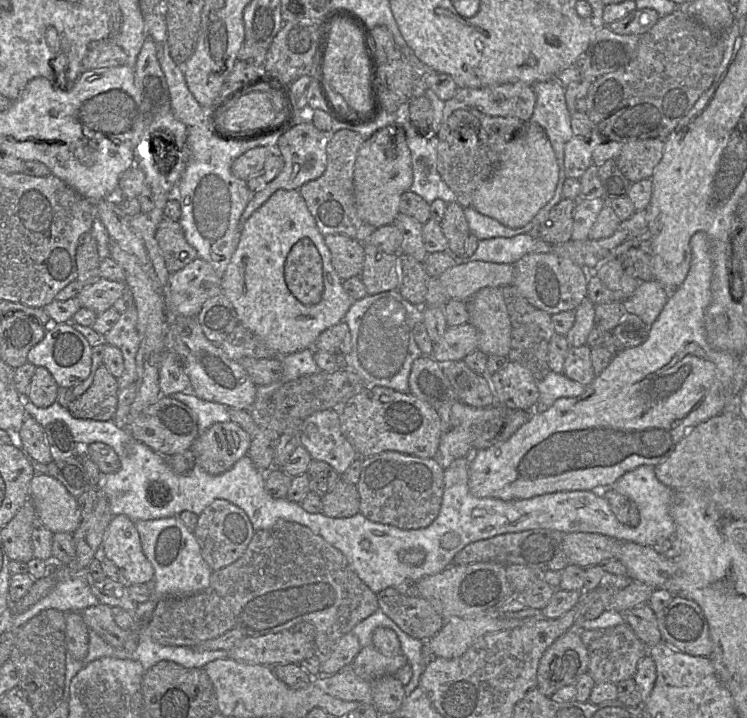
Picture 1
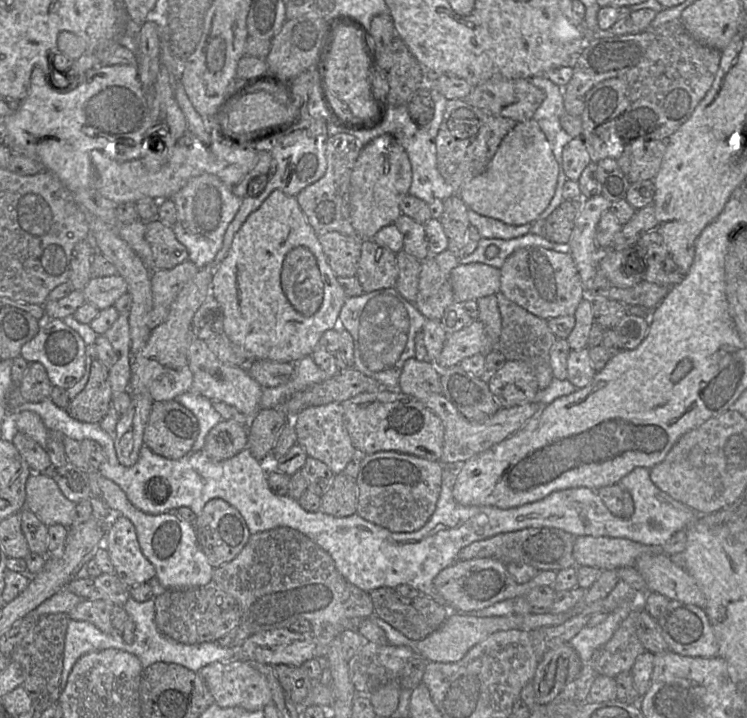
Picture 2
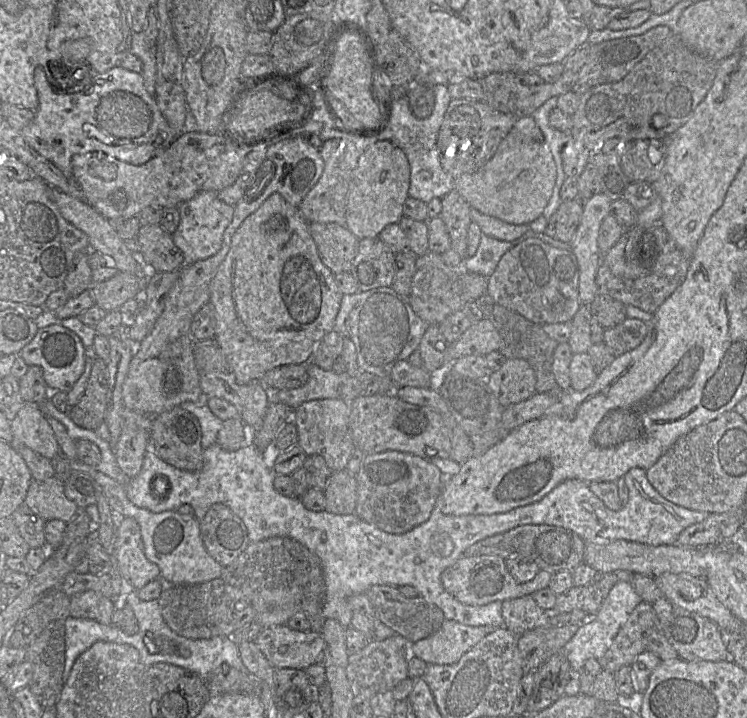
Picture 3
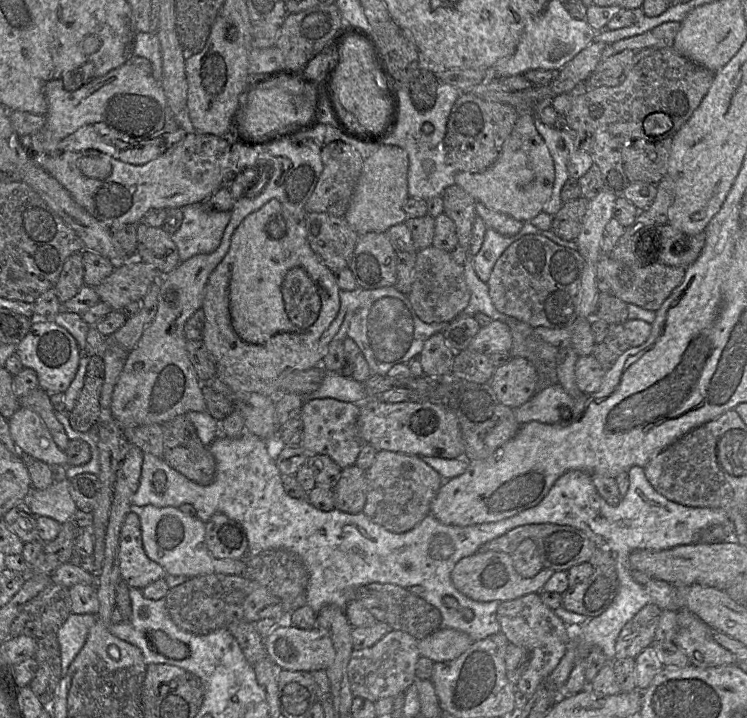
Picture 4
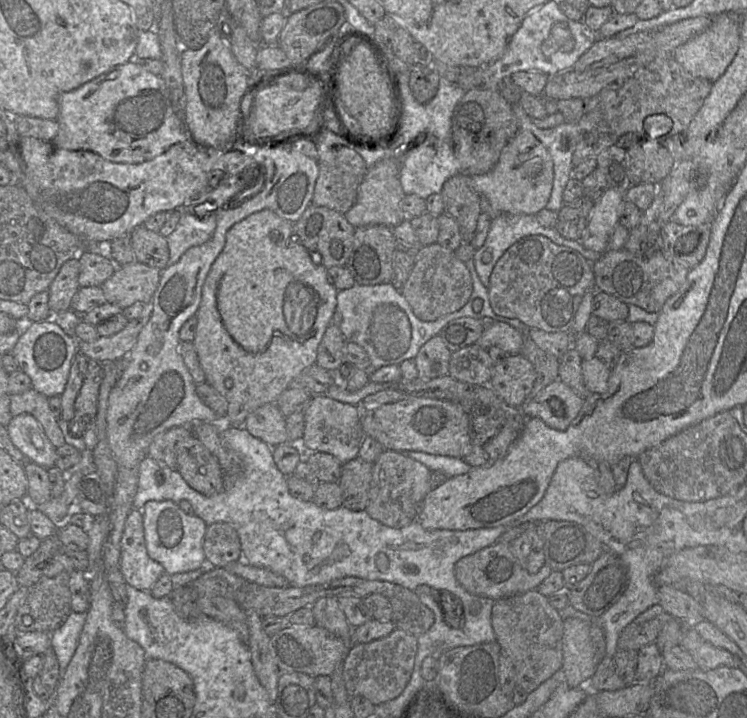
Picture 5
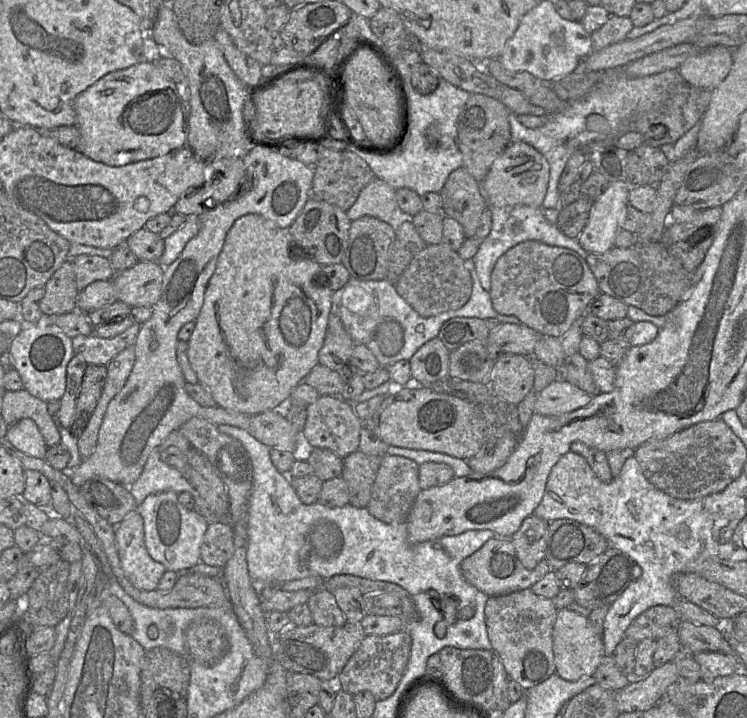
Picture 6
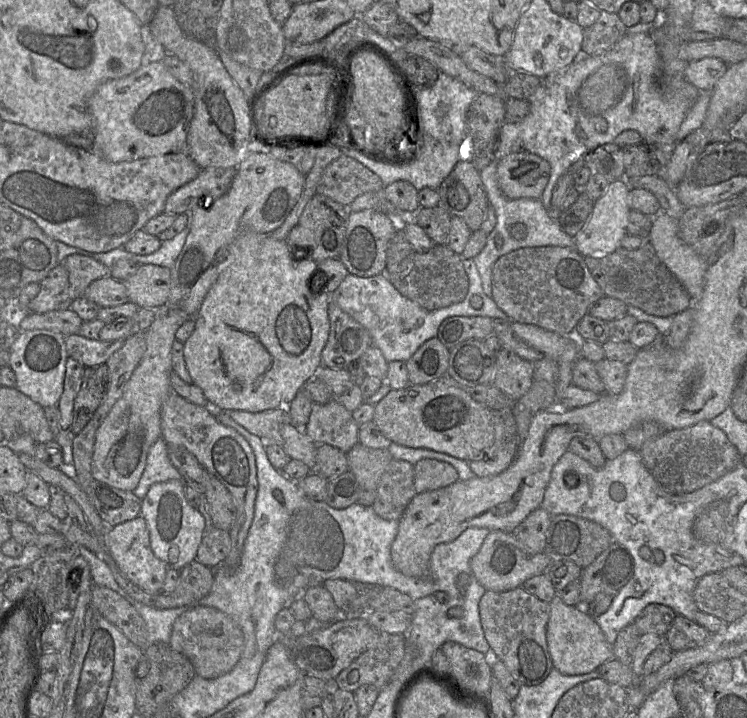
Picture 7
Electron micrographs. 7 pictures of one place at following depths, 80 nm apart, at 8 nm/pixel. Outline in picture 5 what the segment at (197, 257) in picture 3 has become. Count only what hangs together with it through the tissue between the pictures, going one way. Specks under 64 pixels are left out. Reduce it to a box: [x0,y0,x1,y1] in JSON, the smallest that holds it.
[166,211,215,264]

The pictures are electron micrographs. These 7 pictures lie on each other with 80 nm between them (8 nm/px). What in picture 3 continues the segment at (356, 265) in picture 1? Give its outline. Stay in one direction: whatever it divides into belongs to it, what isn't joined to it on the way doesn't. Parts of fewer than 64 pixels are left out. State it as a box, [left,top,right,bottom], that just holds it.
[309,223,359,275]

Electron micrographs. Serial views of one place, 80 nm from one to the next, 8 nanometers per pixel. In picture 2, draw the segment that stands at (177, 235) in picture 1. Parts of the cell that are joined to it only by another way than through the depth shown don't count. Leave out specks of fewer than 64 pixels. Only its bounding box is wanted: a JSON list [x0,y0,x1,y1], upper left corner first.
[145,219,188,270]

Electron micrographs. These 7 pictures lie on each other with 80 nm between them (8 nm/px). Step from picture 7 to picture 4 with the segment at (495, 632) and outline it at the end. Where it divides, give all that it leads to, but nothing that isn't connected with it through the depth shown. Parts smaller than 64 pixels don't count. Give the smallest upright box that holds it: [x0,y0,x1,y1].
[496,592,573,696]

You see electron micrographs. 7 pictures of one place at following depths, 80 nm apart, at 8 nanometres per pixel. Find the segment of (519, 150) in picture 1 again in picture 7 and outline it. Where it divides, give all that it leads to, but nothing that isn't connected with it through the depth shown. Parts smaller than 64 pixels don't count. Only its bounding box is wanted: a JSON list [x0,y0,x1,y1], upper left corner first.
[497,151,550,199]

